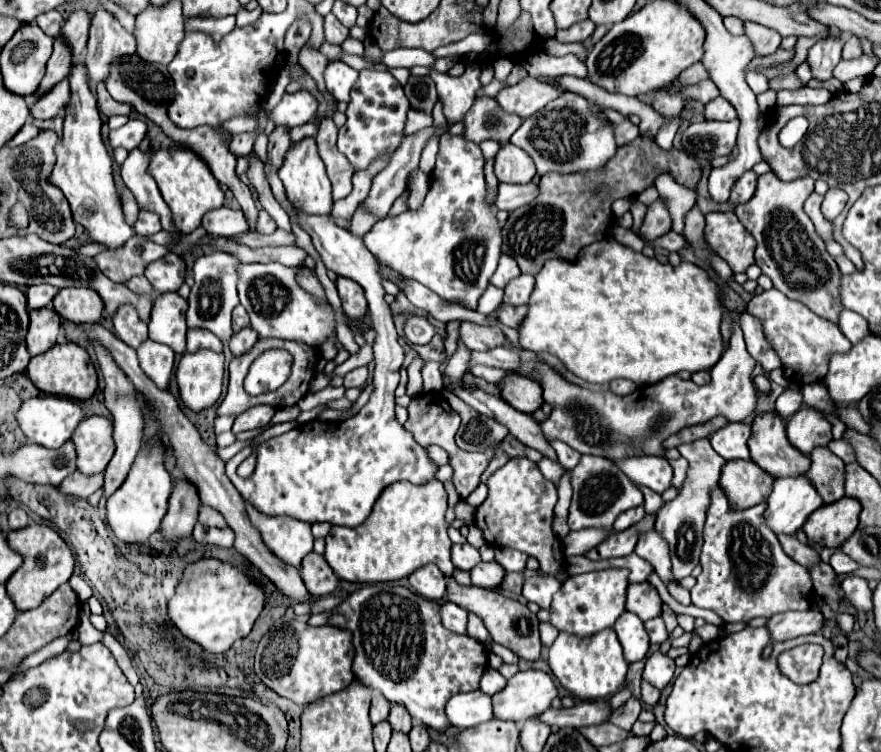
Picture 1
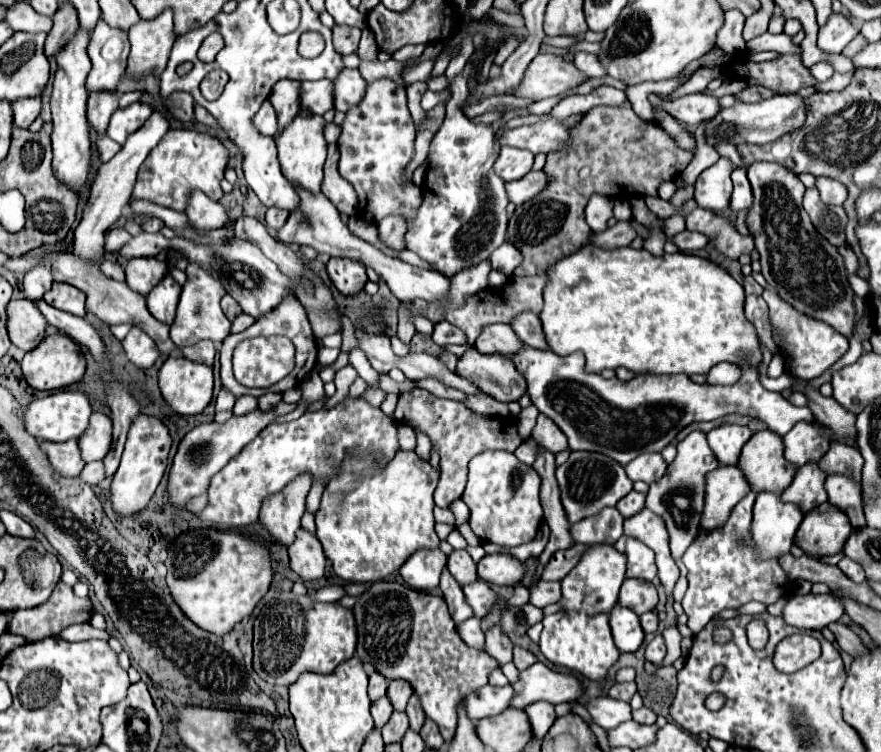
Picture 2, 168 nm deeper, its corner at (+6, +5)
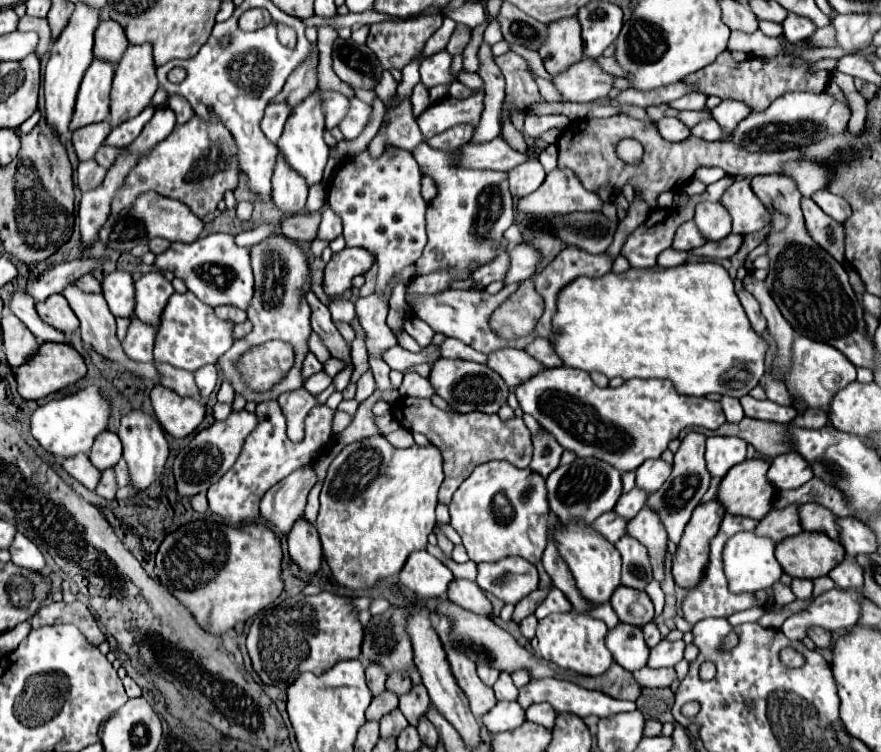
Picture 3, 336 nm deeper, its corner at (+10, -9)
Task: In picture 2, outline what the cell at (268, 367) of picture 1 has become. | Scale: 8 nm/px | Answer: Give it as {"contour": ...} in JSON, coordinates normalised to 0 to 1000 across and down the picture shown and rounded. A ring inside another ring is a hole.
{"contour":[[[288,448],[272,453],[263,475],[266,501],[279,515],[306,515],[334,491],[334,459],[327,448]]]}

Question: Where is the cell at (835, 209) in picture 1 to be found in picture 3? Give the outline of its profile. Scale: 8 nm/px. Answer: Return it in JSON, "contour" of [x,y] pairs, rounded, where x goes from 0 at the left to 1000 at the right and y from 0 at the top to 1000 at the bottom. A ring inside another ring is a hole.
{"contour":[[[926,254],[922,259],[922,267],[938,283],[942,286],[944,291],[949,291],[951,297],[958,297],[963,289],[965,289],[965,273],[951,262],[951,259],[944,259],[942,254]]]}

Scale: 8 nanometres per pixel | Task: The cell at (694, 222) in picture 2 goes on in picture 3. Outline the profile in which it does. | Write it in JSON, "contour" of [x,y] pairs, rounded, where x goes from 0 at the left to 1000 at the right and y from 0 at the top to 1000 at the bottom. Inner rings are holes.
{"contour":[[[779,294],[779,297],[774,297],[774,299],[770,302],[763,328],[770,331],[770,334],[783,334],[783,331],[788,331],[788,328],[795,328],[797,323],[801,323],[801,318],[799,318],[799,313],[792,307],[792,302],[788,299],[788,294]]]}

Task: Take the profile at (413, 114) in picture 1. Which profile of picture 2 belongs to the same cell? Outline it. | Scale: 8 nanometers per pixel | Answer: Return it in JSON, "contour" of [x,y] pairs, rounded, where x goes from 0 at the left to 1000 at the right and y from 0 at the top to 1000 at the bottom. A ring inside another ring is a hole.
{"contour":[[[504,118],[504,121],[499,121],[499,124],[490,124],[490,121],[484,121],[484,126],[479,129],[479,145],[481,148],[488,148],[490,142],[495,142],[497,137],[506,137],[509,132],[511,132],[511,121],[509,118]]]}

